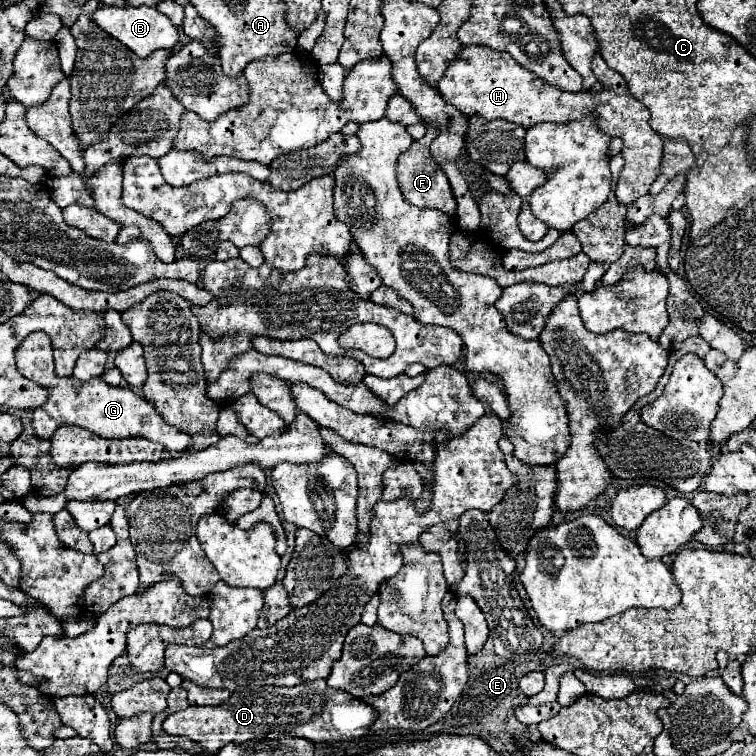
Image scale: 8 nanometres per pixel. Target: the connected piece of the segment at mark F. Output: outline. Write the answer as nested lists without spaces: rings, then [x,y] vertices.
[[[428,122],[425,136],[420,140],[414,140],[412,146],[404,154],[400,154],[398,166],[396,166],[396,178],[398,178],[404,200],[408,200],[412,206],[436,208],[436,210],[446,212],[450,218],[454,218],[456,216],[456,200],[452,196],[448,178],[446,178],[446,174],[442,172],[442,168],[434,162],[434,158],[430,154],[430,144],[438,134],[440,134],[440,128],[436,124]]]

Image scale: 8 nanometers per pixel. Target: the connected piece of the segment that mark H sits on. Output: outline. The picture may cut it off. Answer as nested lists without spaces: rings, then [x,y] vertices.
[[[466,46],[460,58],[450,62],[438,88],[440,94],[444,94],[442,98],[456,106],[464,118],[470,118],[474,114],[486,120],[504,118],[526,130],[542,122],[566,124],[592,114],[598,122],[600,132],[610,138],[622,138],[620,154],[624,158],[624,168],[616,184],[616,198],[622,204],[632,204],[636,202],[636,198],[644,196],[650,190],[652,178],[656,178],[656,174],[660,172],[662,136],[650,128],[648,108],[630,94],[622,74],[608,68],[600,54],[596,54],[596,58],[592,60],[592,70],[596,80],[602,84],[600,92],[568,93],[556,90],[534,72],[522,68],[508,52],[496,52],[488,46]]]

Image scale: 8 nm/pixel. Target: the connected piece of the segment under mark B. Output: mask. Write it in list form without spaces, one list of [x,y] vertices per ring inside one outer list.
[[[100,6],[92,14],[90,20],[96,26],[100,26],[106,34],[120,40],[124,46],[128,46],[140,58],[146,58],[148,54],[152,54],[154,50],[160,50],[160,48],[172,50],[176,46],[176,42],[178,42],[176,26],[172,26],[172,22],[168,22],[168,18],[164,18],[164,14],[160,14],[152,6],[124,6],[124,8]]]

